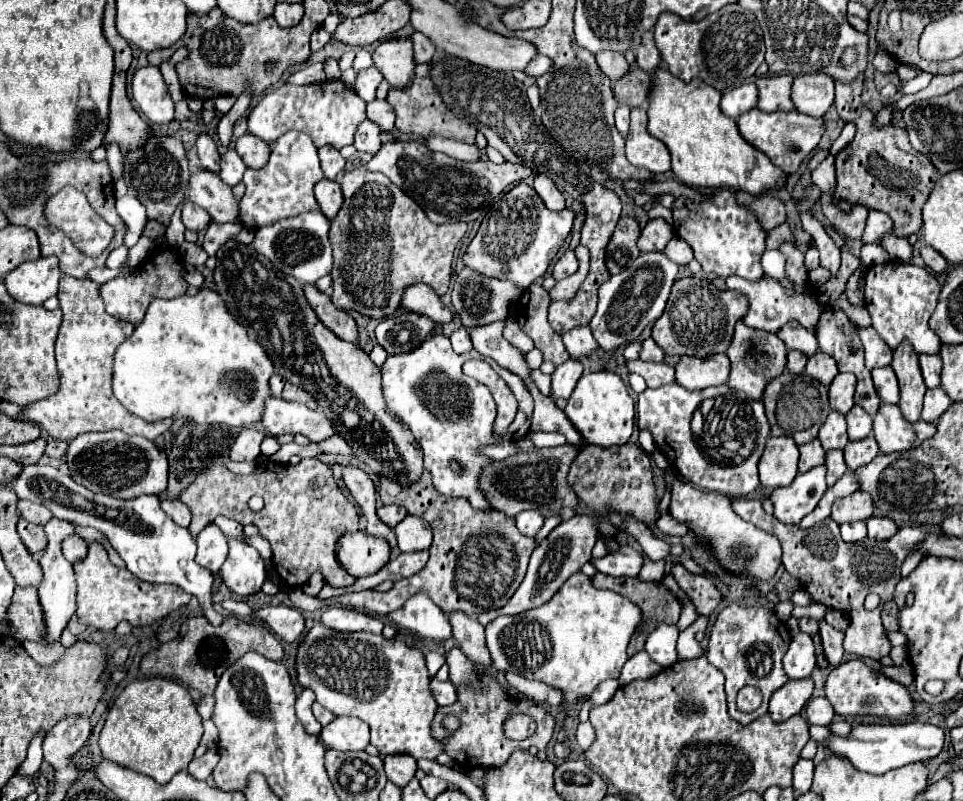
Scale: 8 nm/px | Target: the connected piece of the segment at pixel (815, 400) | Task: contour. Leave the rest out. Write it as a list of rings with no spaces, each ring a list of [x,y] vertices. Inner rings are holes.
[[[784,371],[782,375],[770,379],[770,383],[764,389],[766,397],[766,417],[770,423],[770,433],[774,437],[788,435],[796,441],[796,445],[804,445],[818,437],[818,429],[828,417],[828,387],[820,381],[808,377],[804,371],[794,375],[790,371]]]

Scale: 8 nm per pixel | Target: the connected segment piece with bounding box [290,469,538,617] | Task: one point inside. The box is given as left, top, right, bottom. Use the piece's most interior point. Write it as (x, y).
(477, 560)

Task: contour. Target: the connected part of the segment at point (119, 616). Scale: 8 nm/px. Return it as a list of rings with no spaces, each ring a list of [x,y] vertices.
[[[90,543],[84,561],[74,563],[72,567],[78,581],[78,621],[100,631],[110,631],[120,621],[128,621],[134,627],[150,625],[190,601],[190,595],[184,589],[178,589],[178,585],[138,581],[128,569],[112,565],[100,543]]]

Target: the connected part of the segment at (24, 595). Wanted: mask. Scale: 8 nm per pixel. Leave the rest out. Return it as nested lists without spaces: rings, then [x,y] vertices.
[[[16,587],[12,605],[8,609],[8,627],[18,641],[36,641],[38,633],[42,633],[42,611],[38,609],[38,595],[34,587]]]

